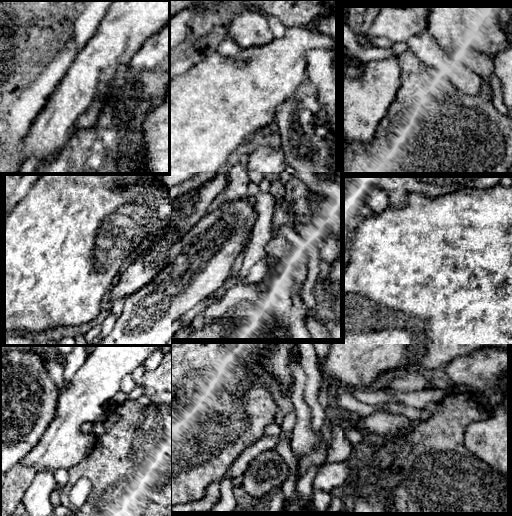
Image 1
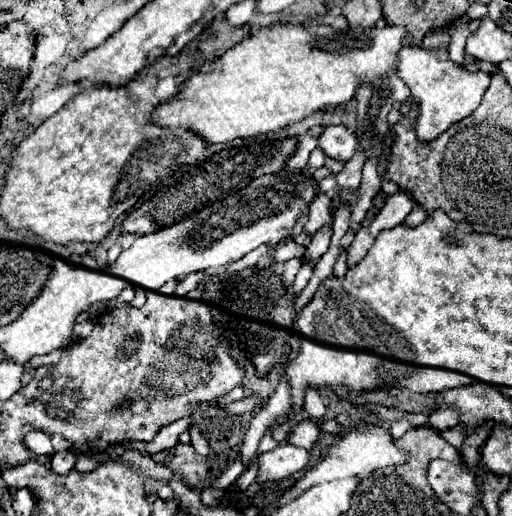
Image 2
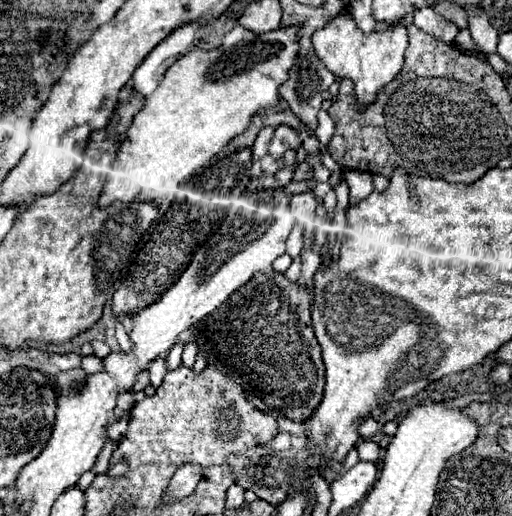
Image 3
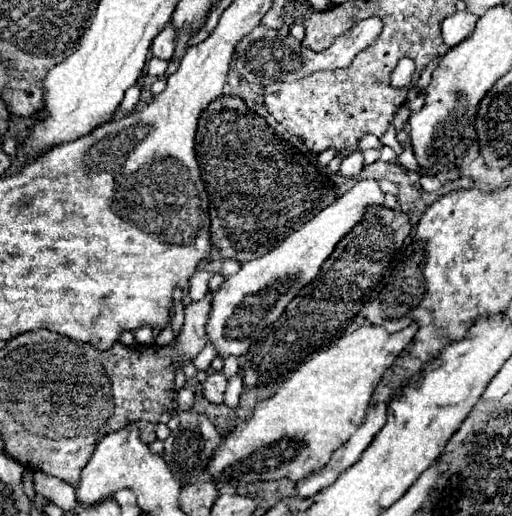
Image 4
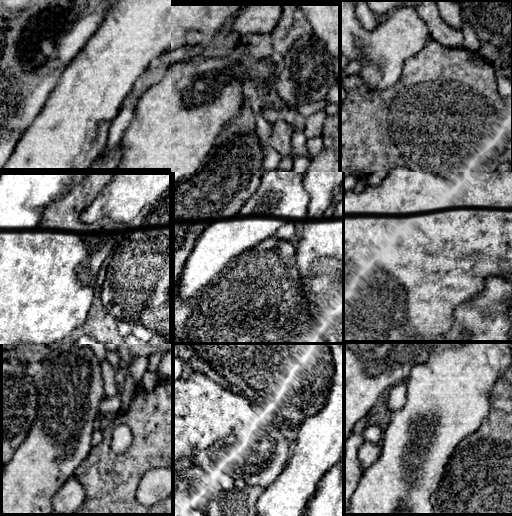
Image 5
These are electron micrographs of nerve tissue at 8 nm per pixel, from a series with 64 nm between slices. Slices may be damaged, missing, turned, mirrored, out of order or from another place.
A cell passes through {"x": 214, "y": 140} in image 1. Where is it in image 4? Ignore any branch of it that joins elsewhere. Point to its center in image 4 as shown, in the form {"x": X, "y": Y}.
{"x": 291, "y": 433}

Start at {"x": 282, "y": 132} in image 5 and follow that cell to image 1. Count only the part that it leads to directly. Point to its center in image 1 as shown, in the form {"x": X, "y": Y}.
{"x": 265, "y": 163}

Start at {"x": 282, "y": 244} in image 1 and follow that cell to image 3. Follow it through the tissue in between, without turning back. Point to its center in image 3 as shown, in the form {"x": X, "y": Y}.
{"x": 254, "y": 234}

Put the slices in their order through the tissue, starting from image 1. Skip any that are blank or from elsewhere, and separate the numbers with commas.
1, 2, 3, 4, 5

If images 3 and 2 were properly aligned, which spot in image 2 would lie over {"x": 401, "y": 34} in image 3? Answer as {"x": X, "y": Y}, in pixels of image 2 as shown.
{"x": 488, "y": 74}

